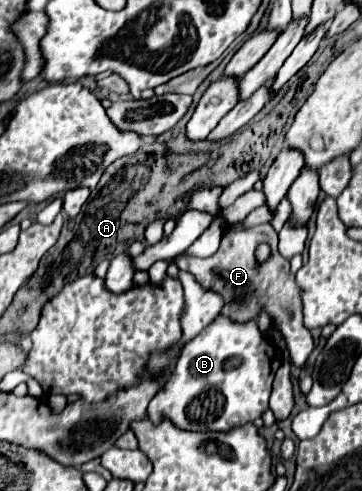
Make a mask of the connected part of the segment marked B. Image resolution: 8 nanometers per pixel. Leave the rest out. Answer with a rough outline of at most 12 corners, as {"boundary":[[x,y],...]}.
{"boundary":[[215,318],[149,402],[153,426],[227,432],[269,408],[273,348]]}

